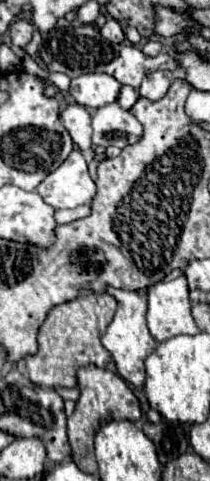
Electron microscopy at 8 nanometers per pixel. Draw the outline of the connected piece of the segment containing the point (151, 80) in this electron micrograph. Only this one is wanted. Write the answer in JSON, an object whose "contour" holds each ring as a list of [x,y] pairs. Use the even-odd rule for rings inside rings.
{"contour":[[[157,70],[157,72],[151,72],[143,78],[143,84],[139,86],[139,94],[147,100],[161,100],[169,86],[171,86],[171,80],[173,80],[173,72],[171,70]]]}

